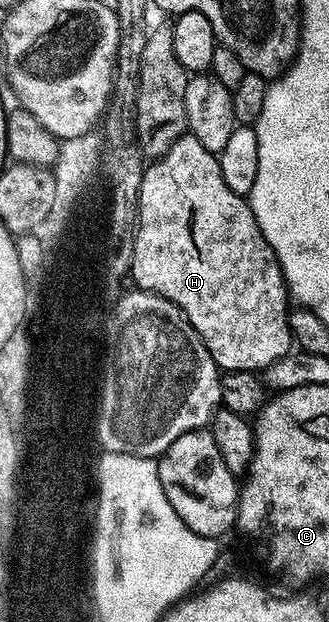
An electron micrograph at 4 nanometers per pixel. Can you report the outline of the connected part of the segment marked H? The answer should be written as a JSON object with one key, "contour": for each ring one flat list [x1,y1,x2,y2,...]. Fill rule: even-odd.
{"contour":[[185,134,177,138,163,156,153,159,144,170,140,188,140,213,138,227,134,232,133,258,130,267,130,279,136,284,135,287,142,292,152,292,155,296,166,298,180,307,184,317,194,326,194,330,200,336,201,342,210,350,217,368,224,372,248,371,259,373,268,368,278,358,282,358,293,351,294,341,292,331,288,325,290,311,290,297,288,287,284,285,284,275,280,272,280,264,276,261,274,250,266,242,262,230,252,213,251,203,245,197,234,194,230,186,222,178,222,170,217,153,206,150,197,136]]}

